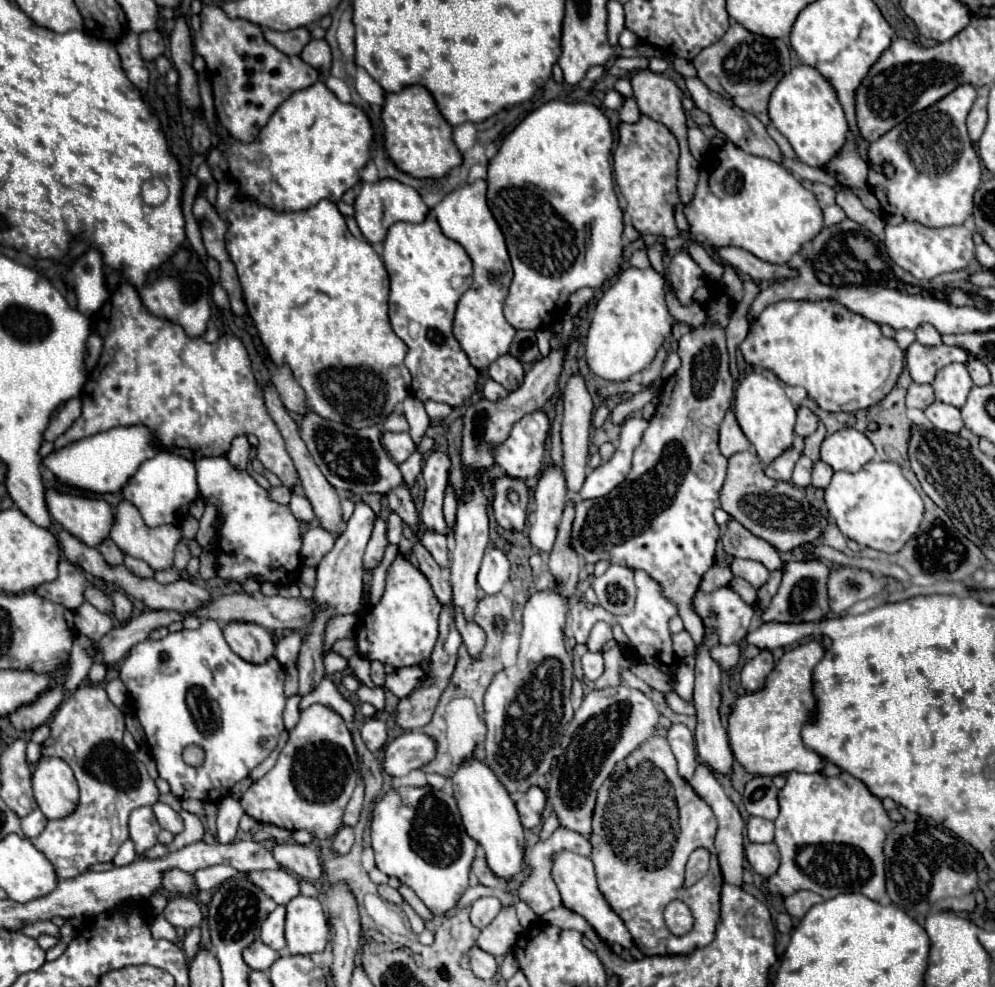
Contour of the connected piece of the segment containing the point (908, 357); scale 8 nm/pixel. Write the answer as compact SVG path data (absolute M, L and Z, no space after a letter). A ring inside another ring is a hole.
M911 343L905 351L905 361L909 375L915 383L931 383L935 379L935 373L943 369L949 363L965 363L969 359L969 351L963 347L951 347L951 345L937 345L937 347L925 347L921 343Z

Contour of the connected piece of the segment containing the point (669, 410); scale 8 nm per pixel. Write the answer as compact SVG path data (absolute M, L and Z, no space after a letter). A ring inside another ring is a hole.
M717 323L691 327L691 331L679 339L677 353L681 357L681 367L663 383L657 411L645 429L641 445L635 449L631 473L609 495L581 501L577 505L571 543L587 563L605 559L615 565L643 569L649 573L649 577L659 583L665 599L677 607L679 617L683 619L685 629L693 635L695 643L701 643L703 621L693 611L693 595L699 589L703 573L715 563L715 547L721 535L721 529L713 519L713 511L719 507L719 491L725 481L727 459L717 447L717 437L719 423L731 407L735 381L729 371L725 329Z

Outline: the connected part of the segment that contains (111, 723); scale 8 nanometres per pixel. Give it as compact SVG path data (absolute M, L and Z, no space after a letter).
M101 685L77 687L77 691L71 693L71 697L59 705L49 727L51 727L51 735L41 745L41 757L65 759L65 763L69 763L69 767L73 769L73 773L77 777L81 795L79 795L77 809L63 819L49 821L47 827L43 829L43 833L33 839L33 845L51 861L55 875L59 879L69 879L69 877L77 877L77 875L85 873L95 863L111 861L115 857L119 845L125 839L129 839L129 829L127 829L129 813L137 807L153 805L159 797L159 791L155 787L155 781L149 777L145 765L133 753L129 753L129 749L123 745L123 731L125 731L123 713L109 701L109 697Z

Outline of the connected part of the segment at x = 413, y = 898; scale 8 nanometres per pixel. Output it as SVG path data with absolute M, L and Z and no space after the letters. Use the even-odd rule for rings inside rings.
M401 885L401 887L399 887L399 893L401 893L401 897L413 907L413 911L415 911L423 921L431 921L431 919L433 919L431 911L423 905L423 901L421 901L421 899L419 899L407 885Z

